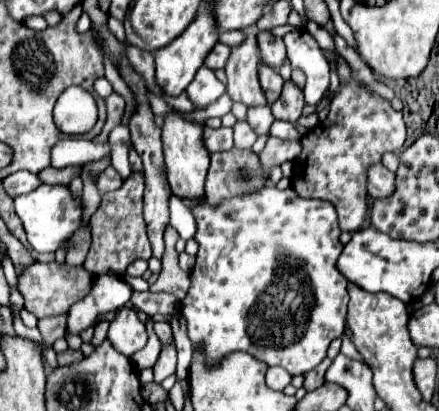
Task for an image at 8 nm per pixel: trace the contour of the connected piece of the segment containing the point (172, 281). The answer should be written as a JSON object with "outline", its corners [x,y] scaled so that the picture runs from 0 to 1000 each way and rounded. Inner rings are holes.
{"outline":[[[392,550],[378,555],[374,589],[378,589],[378,613],[369,623],[369,662],[355,681],[355,691],[342,696],[342,710],[383,710],[383,715],[401,720],[401,730],[419,730],[428,715],[433,672],[424,662],[415,662],[405,647],[405,618],[396,608],[396,599],[405,589],[405,569]]]}

